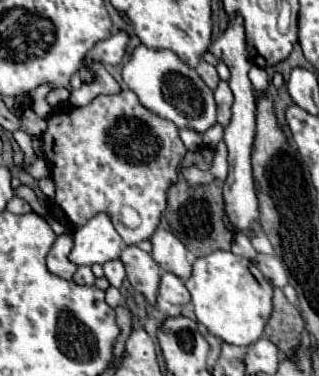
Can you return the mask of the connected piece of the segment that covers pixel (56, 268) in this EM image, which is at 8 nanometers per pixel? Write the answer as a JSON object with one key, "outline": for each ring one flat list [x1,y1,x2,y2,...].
{"outline":[[61,234,55,240,51,252,47,254,47,268,53,274,57,274,61,278,67,278,67,280,73,278,73,274,77,272,77,266,69,260,71,248,73,248,73,236,71,234]]}

